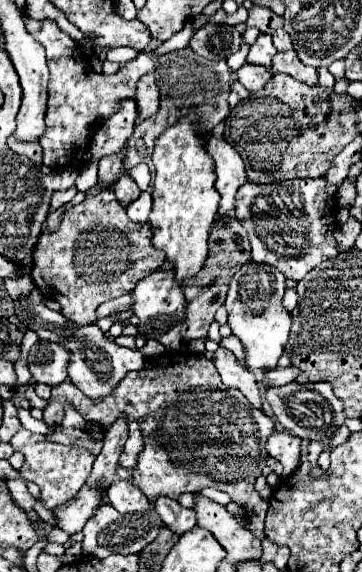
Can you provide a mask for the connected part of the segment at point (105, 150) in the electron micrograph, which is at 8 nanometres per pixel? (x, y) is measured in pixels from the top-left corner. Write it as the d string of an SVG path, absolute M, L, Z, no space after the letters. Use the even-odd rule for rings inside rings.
M124 99L120 103L120 109L108 121L104 121L100 131L94 135L86 165L96 161L98 157L106 157L106 155L122 151L126 141L128 141L128 137L134 131L136 115L138 115L136 101L134 99Z

